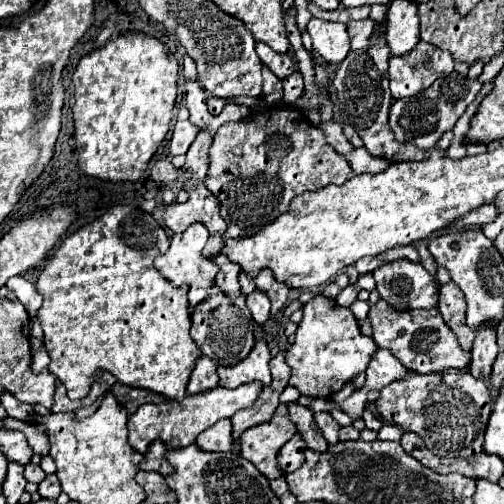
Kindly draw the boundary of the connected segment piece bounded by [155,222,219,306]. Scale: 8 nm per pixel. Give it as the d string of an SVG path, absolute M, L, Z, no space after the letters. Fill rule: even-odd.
M193 222L185 232L179 232L179 234L173 234L171 238L171 246L167 250L167 254L155 258L155 268L165 276L169 278L175 286L187 286L189 288L189 304L195 306L199 304L203 298L207 298L207 290L209 286L215 282L215 274L219 272L217 264L213 264L211 260L205 260L201 250L205 246L209 238L209 230L199 224L199 222Z

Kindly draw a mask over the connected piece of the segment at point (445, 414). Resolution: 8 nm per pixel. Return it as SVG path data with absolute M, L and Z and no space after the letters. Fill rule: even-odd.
M417 374L385 386L377 400L377 412L385 422L395 422L401 430L419 434L433 454L469 458L479 454L485 442L485 428L491 414L491 390L487 382L471 374Z

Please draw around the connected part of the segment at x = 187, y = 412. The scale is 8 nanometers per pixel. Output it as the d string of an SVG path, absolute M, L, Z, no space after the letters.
M249 382L239 388L211 388L203 394L189 394L183 398L183 402L163 402L163 404L143 404L135 414L129 416L127 428L129 428L129 444L145 454L147 446L153 440L163 440L167 446L189 446L195 442L195 438L213 426L217 420L231 418L237 410L249 408L255 404L255 400L261 396L263 384L261 382Z

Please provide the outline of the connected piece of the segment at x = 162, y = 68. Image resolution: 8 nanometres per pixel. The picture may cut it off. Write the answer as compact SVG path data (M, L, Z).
M125 32L109 38L103 48L83 56L73 72L75 86L75 148L79 154L79 168L103 180L139 180L151 156L157 152L169 132L169 122L177 98L177 70L179 64L171 50L153 36L143 32Z

